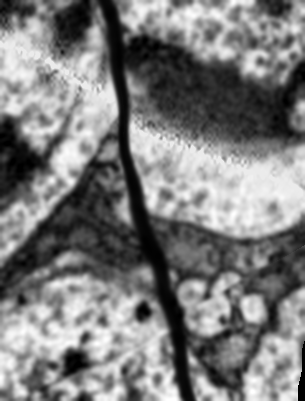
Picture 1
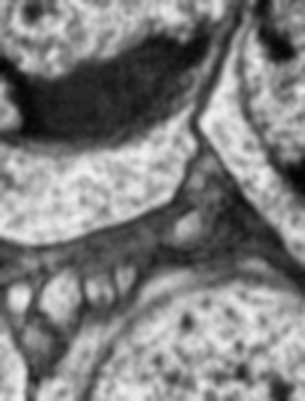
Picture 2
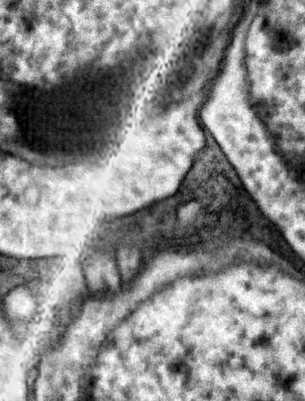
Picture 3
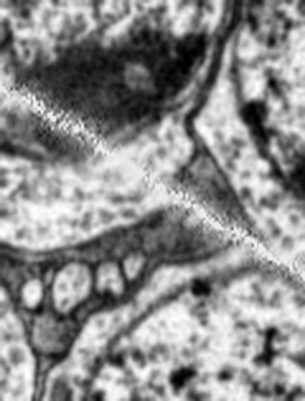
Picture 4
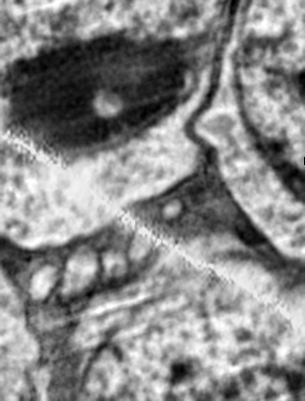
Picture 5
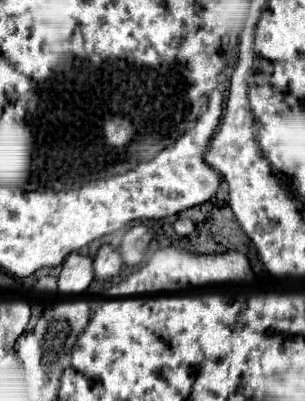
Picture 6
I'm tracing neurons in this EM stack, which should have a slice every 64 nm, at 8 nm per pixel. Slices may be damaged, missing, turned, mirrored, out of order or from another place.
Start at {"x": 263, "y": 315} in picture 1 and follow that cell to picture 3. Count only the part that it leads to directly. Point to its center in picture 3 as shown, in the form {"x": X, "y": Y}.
{"x": 19, "y": 302}

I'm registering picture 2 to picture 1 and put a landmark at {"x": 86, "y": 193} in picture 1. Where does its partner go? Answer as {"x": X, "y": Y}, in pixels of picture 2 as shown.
{"x": 239, "y": 206}

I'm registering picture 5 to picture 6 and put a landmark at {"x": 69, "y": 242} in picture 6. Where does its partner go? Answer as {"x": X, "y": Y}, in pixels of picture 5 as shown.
{"x": 76, "y": 224}

